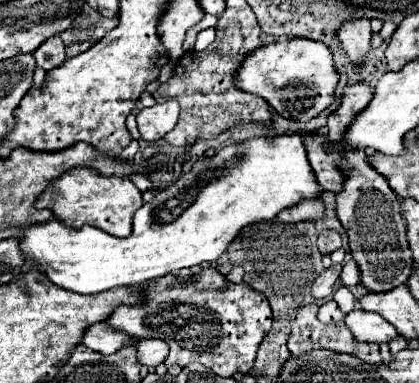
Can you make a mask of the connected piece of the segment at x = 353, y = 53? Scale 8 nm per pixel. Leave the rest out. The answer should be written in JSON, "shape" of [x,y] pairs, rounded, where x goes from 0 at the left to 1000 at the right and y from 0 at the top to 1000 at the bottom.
{"shape":[[[876,44],[819,55],[804,91],[842,170],[857,170],[876,154],[876,133],[885,112],[885,65]]]}

